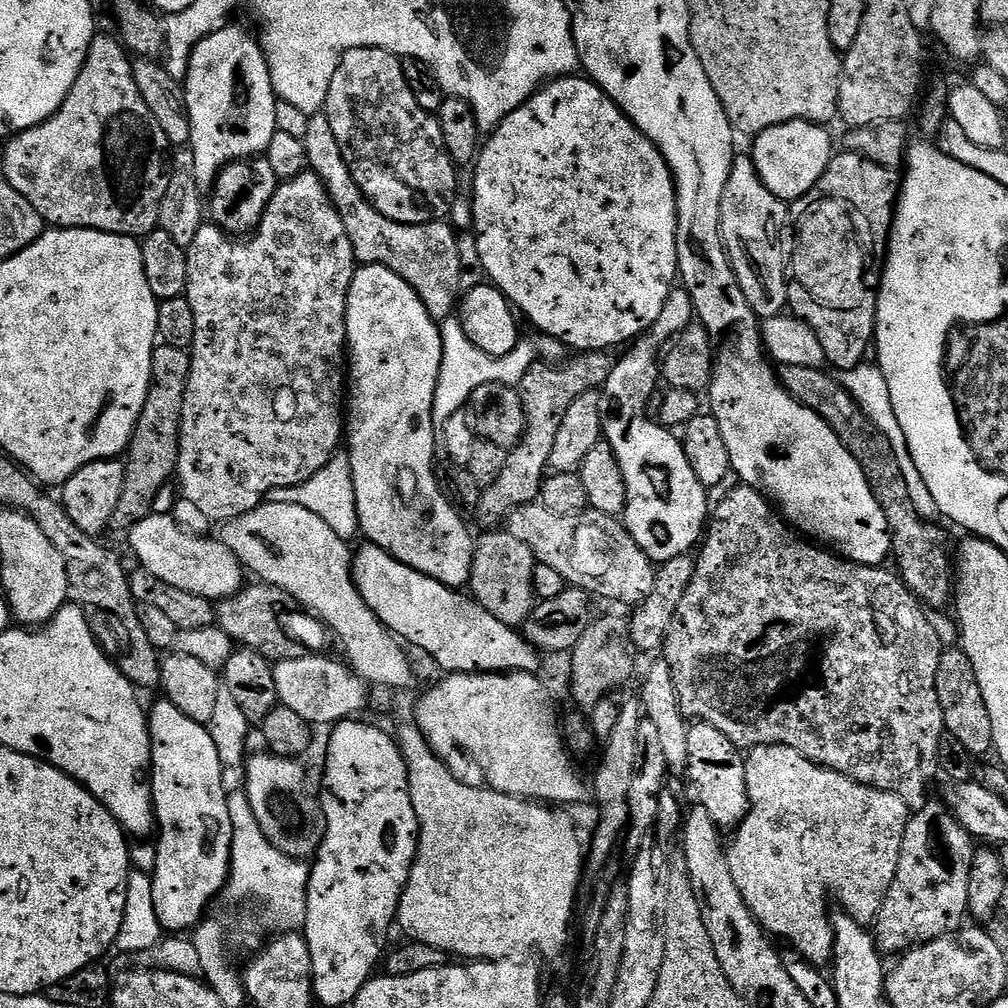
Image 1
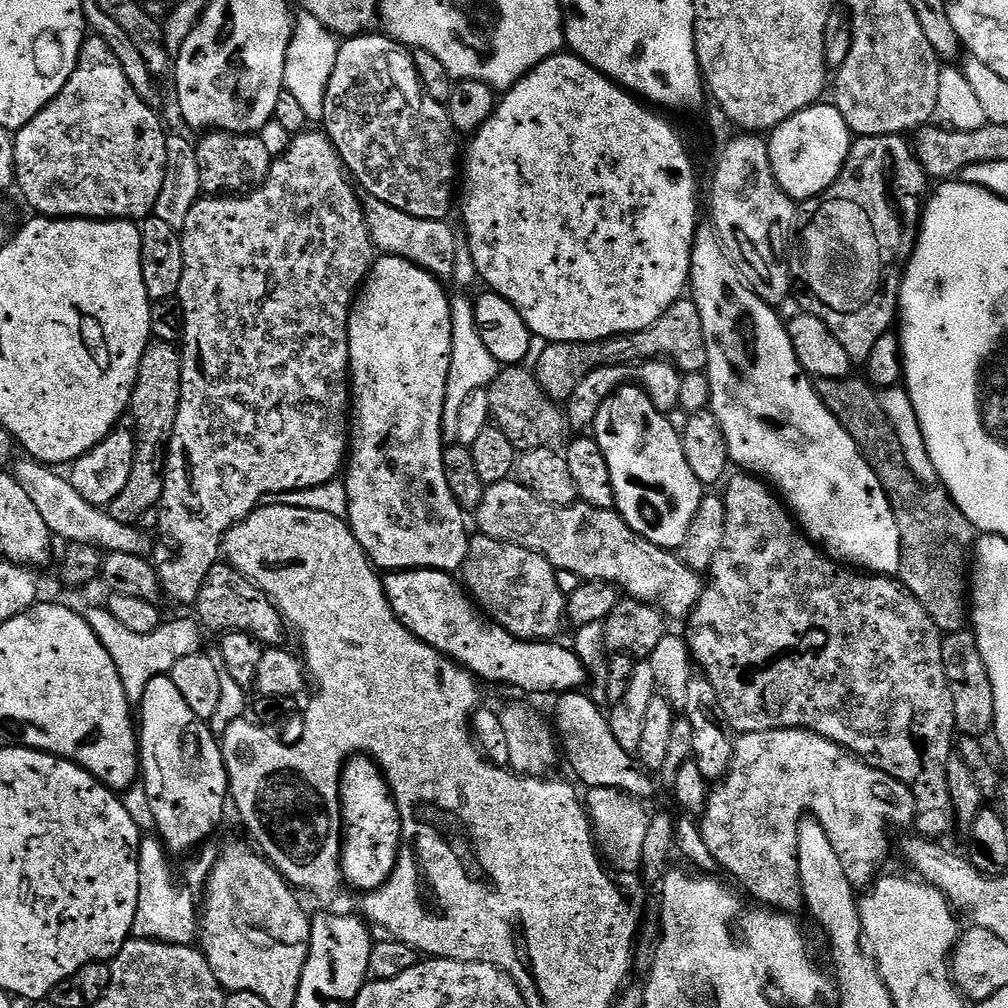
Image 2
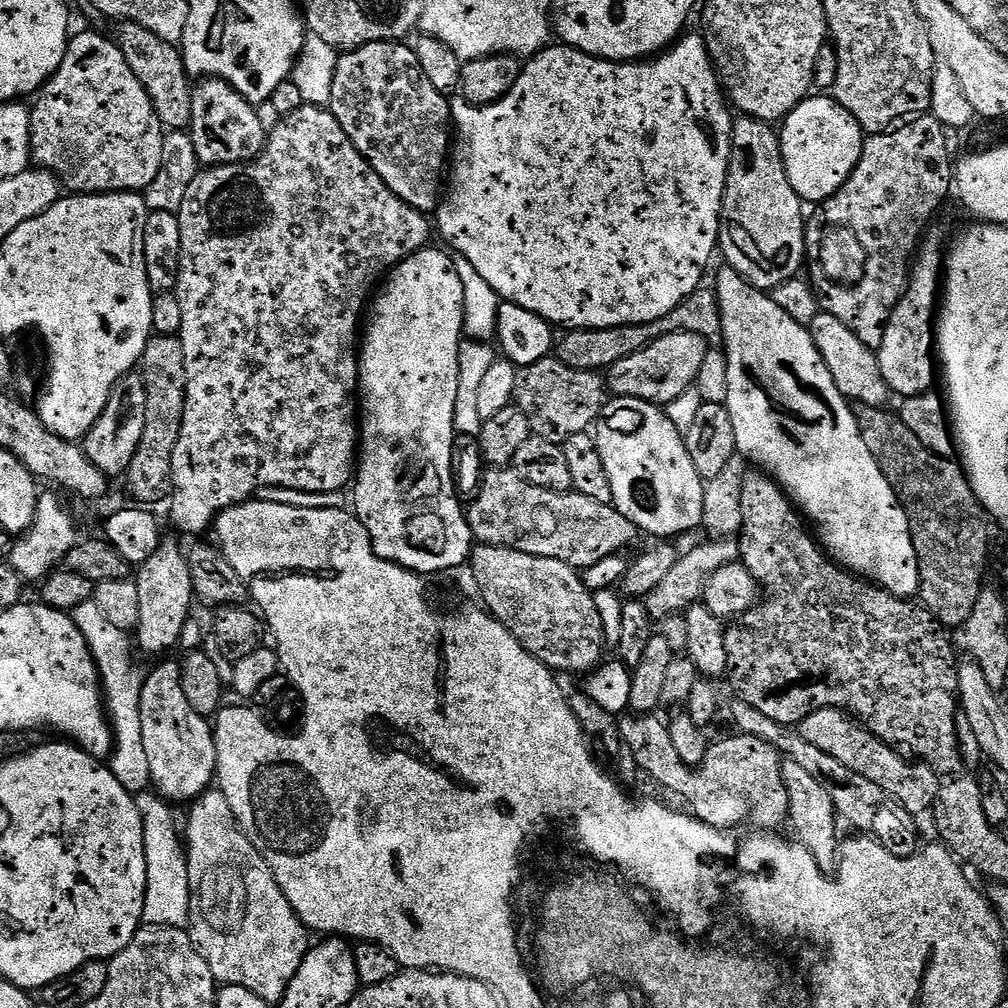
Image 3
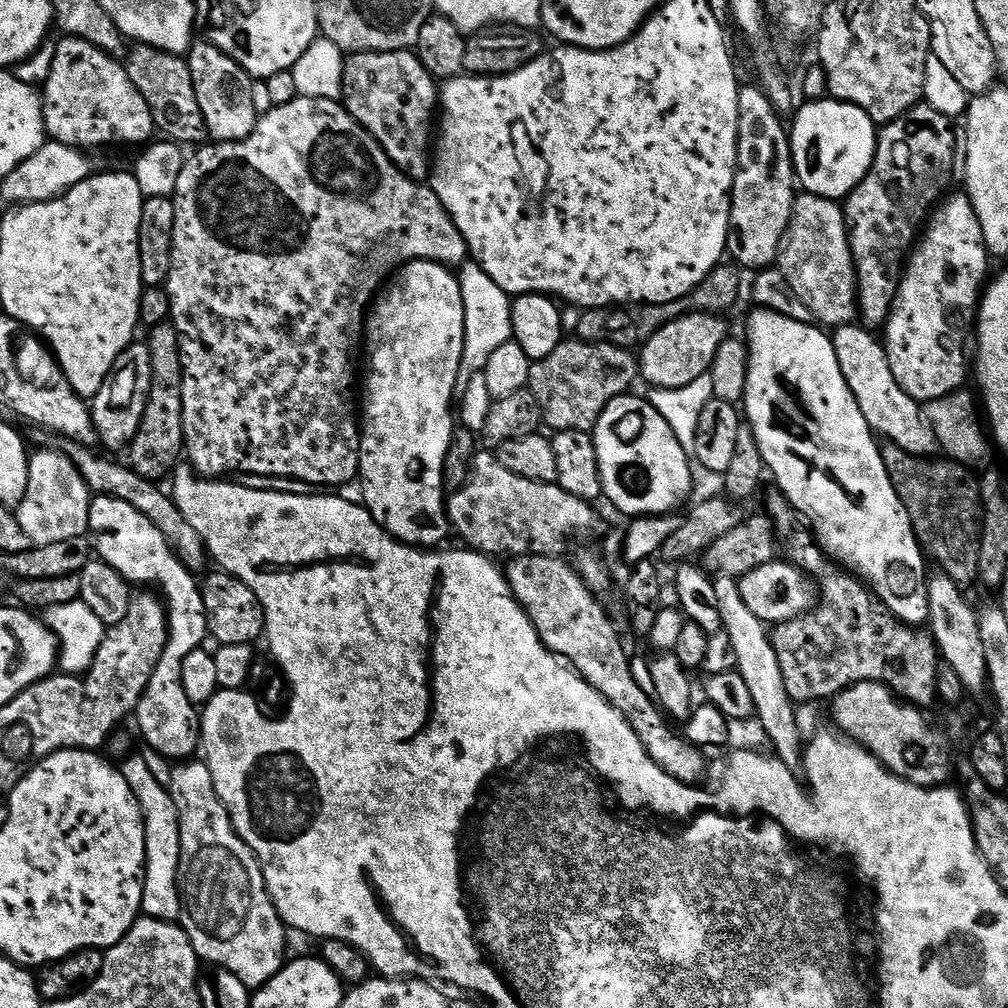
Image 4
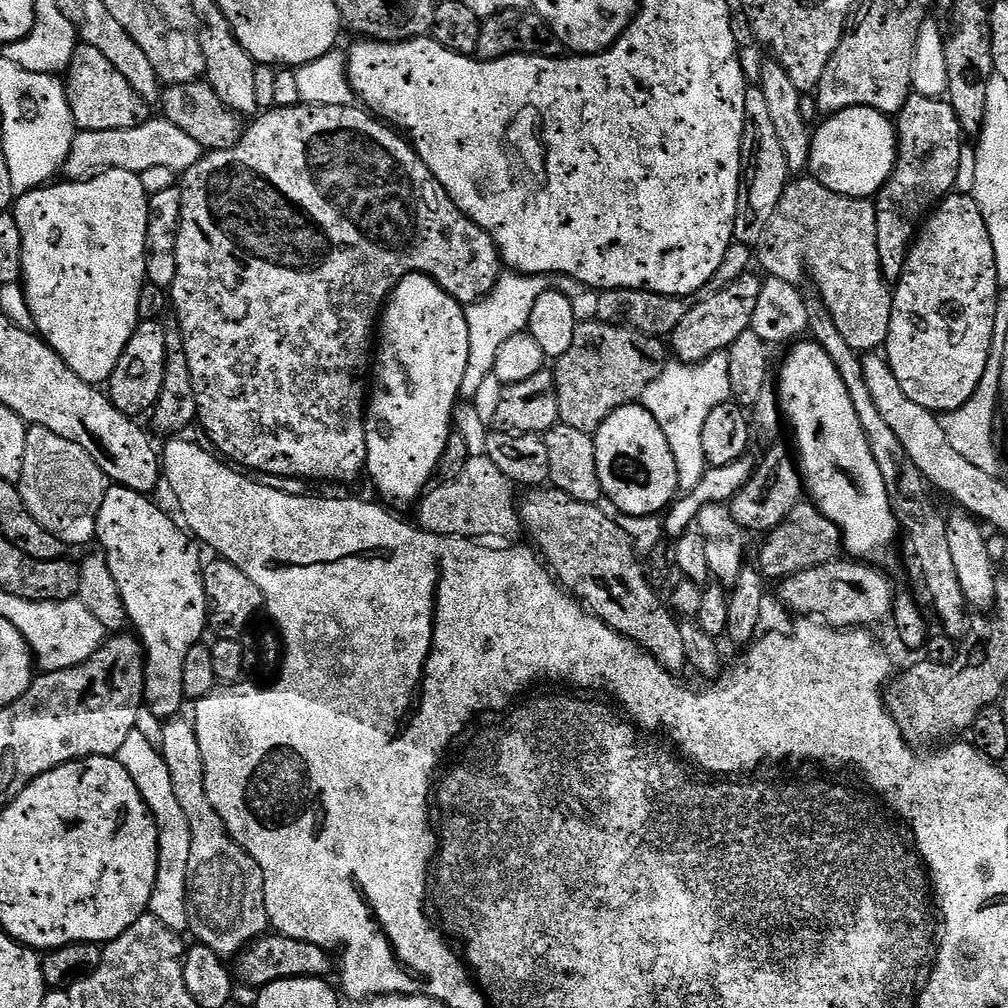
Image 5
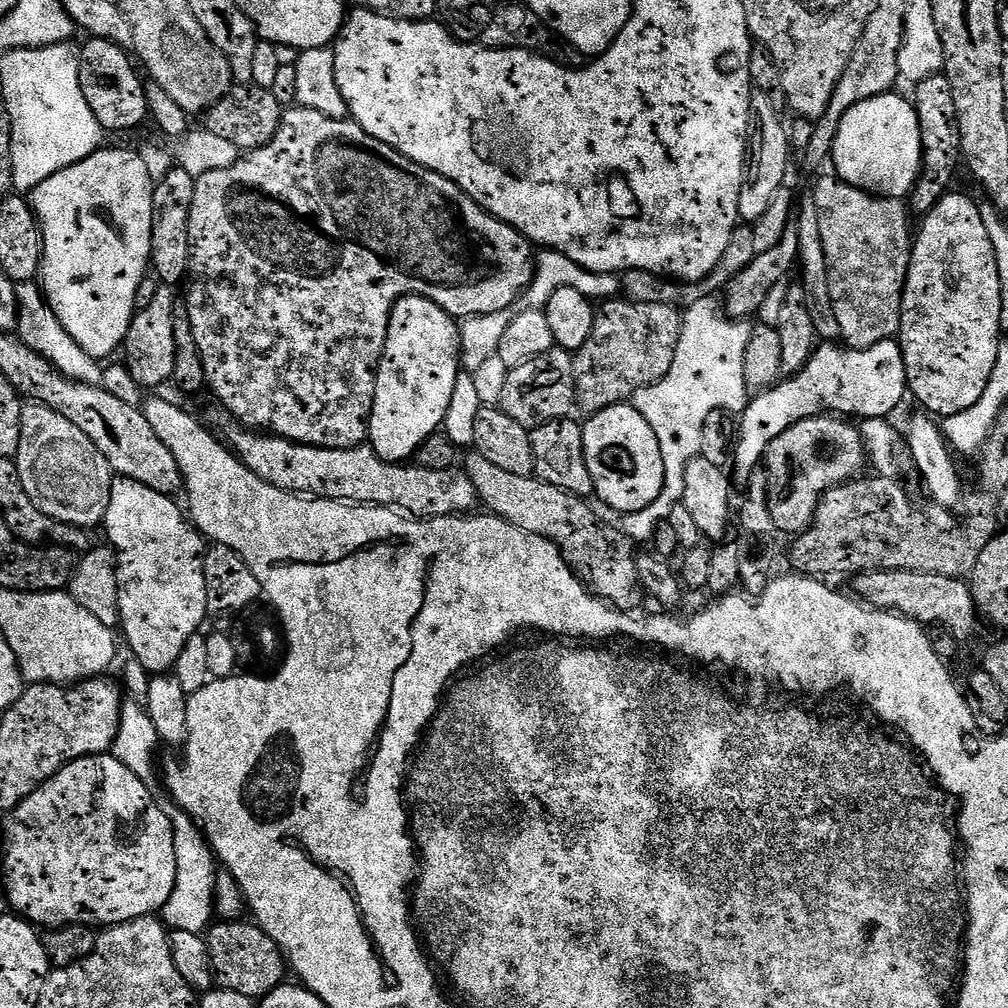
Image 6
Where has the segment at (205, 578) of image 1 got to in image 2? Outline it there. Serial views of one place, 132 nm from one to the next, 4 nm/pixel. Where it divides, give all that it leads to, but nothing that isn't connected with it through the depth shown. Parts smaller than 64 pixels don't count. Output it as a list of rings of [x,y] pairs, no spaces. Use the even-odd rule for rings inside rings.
[[[23,458],[11,465],[10,474],[20,483],[22,490],[34,501],[36,509],[42,513],[46,526],[57,541],[64,540],[68,544],[91,544],[105,553],[121,552],[147,557],[152,548],[152,540],[147,531],[139,527],[131,528],[111,516],[111,511],[96,508],[78,490],[74,490],[71,479],[67,475],[59,476],[55,467],[42,464],[39,460]]]

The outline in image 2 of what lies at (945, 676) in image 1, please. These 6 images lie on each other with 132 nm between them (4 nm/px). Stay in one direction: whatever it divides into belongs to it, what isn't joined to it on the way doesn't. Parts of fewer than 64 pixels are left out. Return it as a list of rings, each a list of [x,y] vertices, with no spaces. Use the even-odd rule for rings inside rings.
[[[972,630],[949,632],[942,642],[942,666],[946,670],[946,678],[950,686],[950,694],[954,698],[954,718],[956,730],[960,736],[984,738],[993,731],[994,693],[990,686],[990,677],[979,654],[978,642]]]

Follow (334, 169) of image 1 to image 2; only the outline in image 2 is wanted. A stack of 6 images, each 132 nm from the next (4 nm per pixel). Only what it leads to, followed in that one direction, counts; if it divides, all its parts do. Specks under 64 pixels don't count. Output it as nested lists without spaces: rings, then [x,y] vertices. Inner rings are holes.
[[[370,195],[363,197],[362,207],[364,209],[364,215],[368,218],[370,238],[381,253],[390,256],[402,256],[410,262],[414,262],[420,268],[428,269],[428,271],[437,278],[452,277],[454,274],[454,227],[448,220],[414,218],[394,206],[383,204],[381,200]]]

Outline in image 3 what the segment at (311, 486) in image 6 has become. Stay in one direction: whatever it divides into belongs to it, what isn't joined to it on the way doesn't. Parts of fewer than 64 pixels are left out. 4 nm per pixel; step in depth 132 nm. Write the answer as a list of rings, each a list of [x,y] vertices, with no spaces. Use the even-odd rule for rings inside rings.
[[[489,467],[480,491],[466,508],[468,525],[479,543],[522,550],[542,558],[558,558],[577,570],[594,566],[608,555],[623,553],[638,536],[635,524],[612,504],[594,502],[577,492],[551,492],[526,482],[511,467]]]

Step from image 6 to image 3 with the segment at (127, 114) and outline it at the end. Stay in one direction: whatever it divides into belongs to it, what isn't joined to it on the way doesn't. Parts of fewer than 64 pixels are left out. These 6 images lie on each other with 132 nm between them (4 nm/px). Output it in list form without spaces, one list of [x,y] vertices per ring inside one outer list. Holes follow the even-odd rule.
[[[80,32],[68,41],[68,49],[58,70],[40,89],[36,105],[31,105],[32,142],[30,156],[37,169],[52,173],[72,194],[102,192],[138,192],[158,178],[162,166],[162,146],[166,129],[156,116],[154,106],[142,90],[142,82],[134,78],[134,70],[126,66],[119,43],[96,32]]]

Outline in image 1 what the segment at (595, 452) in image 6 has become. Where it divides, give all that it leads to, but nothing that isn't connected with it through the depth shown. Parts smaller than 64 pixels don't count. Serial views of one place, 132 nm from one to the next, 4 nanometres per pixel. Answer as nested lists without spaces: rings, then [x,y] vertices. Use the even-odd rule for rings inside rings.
[[[683,286],[673,287],[650,334],[639,337],[627,349],[629,352],[617,359],[614,370],[610,370],[610,378],[606,378],[602,386],[603,439],[614,450],[618,466],[622,466],[622,478],[626,478],[622,523],[634,542],[638,542],[641,550],[654,562],[691,553],[701,543],[710,516],[709,493],[702,482],[694,478],[681,437],[653,417],[652,421],[647,408],[652,395],[653,400],[657,395],[656,383],[659,385],[662,380],[662,364],[658,359],[660,340],[668,342],[685,332],[695,315],[690,294]]]

